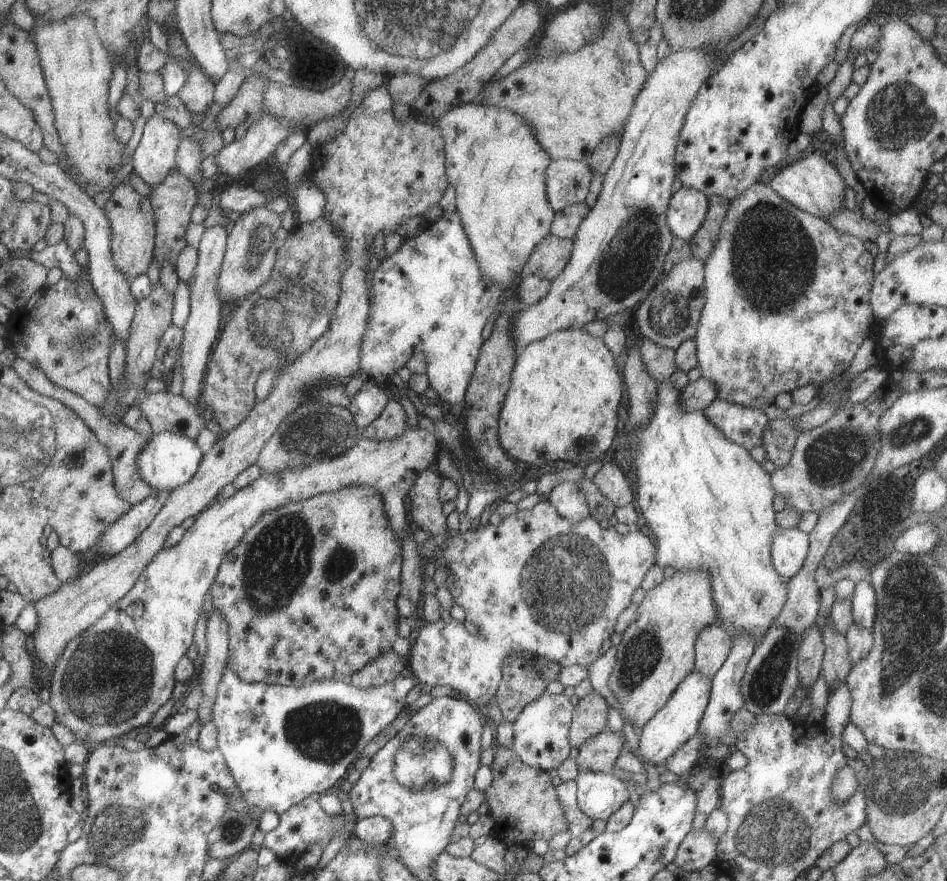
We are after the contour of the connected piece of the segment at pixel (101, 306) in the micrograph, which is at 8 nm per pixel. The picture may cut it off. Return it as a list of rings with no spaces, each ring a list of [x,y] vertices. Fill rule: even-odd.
[[[83,266],[82,270],[84,270],[82,282],[74,282],[72,278],[63,277],[54,286],[45,286],[34,295],[24,309],[12,313],[6,324],[5,341],[14,348],[18,359],[26,360],[42,370],[53,384],[82,396],[89,404],[101,409],[108,404],[111,382],[108,380],[108,354],[111,354],[115,343],[106,306],[91,282],[88,266]]]

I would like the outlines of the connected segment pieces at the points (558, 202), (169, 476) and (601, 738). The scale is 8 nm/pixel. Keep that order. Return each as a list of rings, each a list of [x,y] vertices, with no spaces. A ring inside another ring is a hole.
[[[562,158],[561,160],[551,161],[546,170],[546,196],[552,209],[563,210],[566,206],[585,202],[589,193],[593,172],[587,163]]]
[[[162,433],[153,434],[150,437],[148,444],[138,454],[136,466],[138,466],[138,472],[140,472],[142,480],[148,486],[156,488],[158,491],[172,491],[180,486],[187,485],[199,472],[202,461],[202,450],[194,439],[173,433]]]
[[[606,728],[579,747],[576,765],[579,770],[611,773],[616,759],[627,748],[624,732],[612,732]]]

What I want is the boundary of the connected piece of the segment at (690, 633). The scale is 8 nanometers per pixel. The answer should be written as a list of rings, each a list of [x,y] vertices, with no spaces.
[[[676,570],[670,578],[664,578],[658,586],[655,586],[652,590],[645,592],[645,598],[642,600],[642,603],[638,605],[636,620],[626,628],[626,631],[622,633],[622,640],[617,646],[616,654],[616,667],[612,670],[609,680],[609,690],[614,693],[616,700],[620,703],[620,713],[623,718],[630,720],[632,725],[642,728],[658,710],[661,710],[665,703],[668,702],[670,696],[676,692],[676,688],[684,682],[684,678],[688,678],[692,672],[695,671],[694,666],[694,654],[696,648],[696,640],[698,634],[706,628],[706,626],[714,626],[714,624],[719,624],[718,614],[716,614],[716,602],[714,602],[713,593],[712,593],[712,578],[706,570]]]

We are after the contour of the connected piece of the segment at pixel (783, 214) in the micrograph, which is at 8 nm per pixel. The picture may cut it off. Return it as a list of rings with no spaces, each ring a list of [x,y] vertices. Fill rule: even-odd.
[[[761,181],[754,182],[752,186],[748,186],[747,190],[744,190],[744,194],[740,194],[736,200],[730,201],[728,211],[724,216],[724,223],[720,226],[720,232],[716,234],[712,254],[708,254],[708,260],[704,262],[705,304],[694,338],[697,368],[702,370],[703,378],[716,384],[717,398],[732,402],[732,404],[742,404],[748,408],[764,411],[767,406],[774,403],[774,398],[778,394],[791,393],[810,384],[817,388],[822,386],[826,380],[832,380],[845,372],[851,366],[858,349],[869,336],[868,326],[876,322],[869,304],[870,290],[875,276],[874,262],[875,259],[858,238],[840,233],[822,217],[816,217],[789,204],[774,190],[771,190],[768,184]]]

